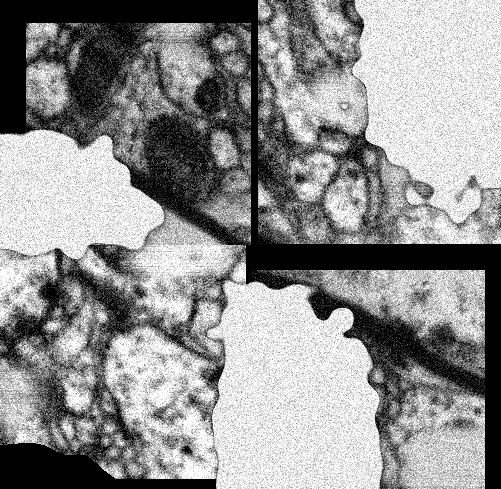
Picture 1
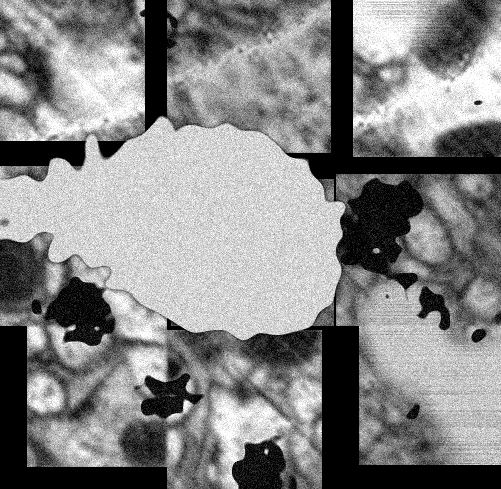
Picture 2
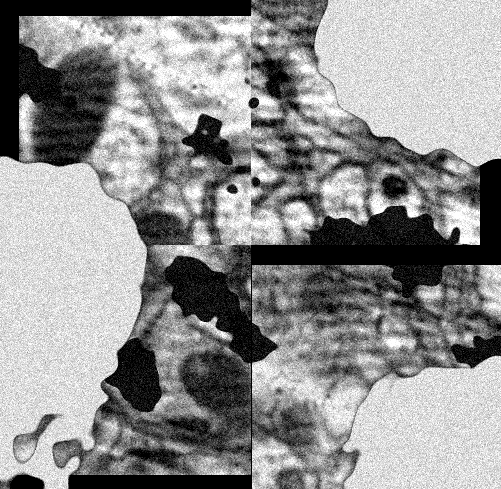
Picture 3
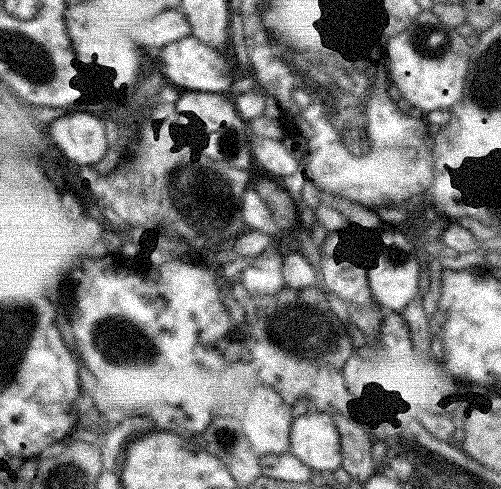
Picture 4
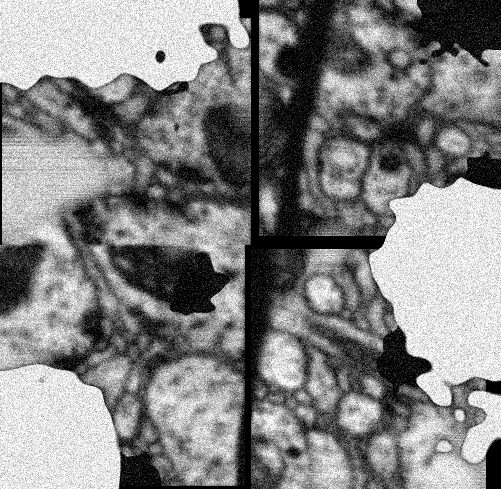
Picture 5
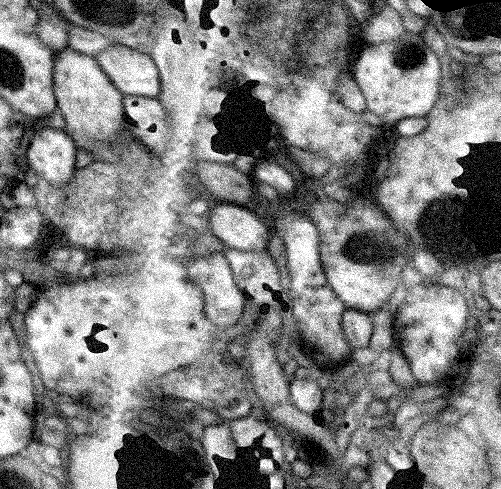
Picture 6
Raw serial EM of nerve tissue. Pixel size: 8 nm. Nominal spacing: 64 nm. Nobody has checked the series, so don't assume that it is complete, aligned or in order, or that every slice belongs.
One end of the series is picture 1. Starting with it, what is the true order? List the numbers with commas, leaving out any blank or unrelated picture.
1, 5, 4, 3, 2, 6

